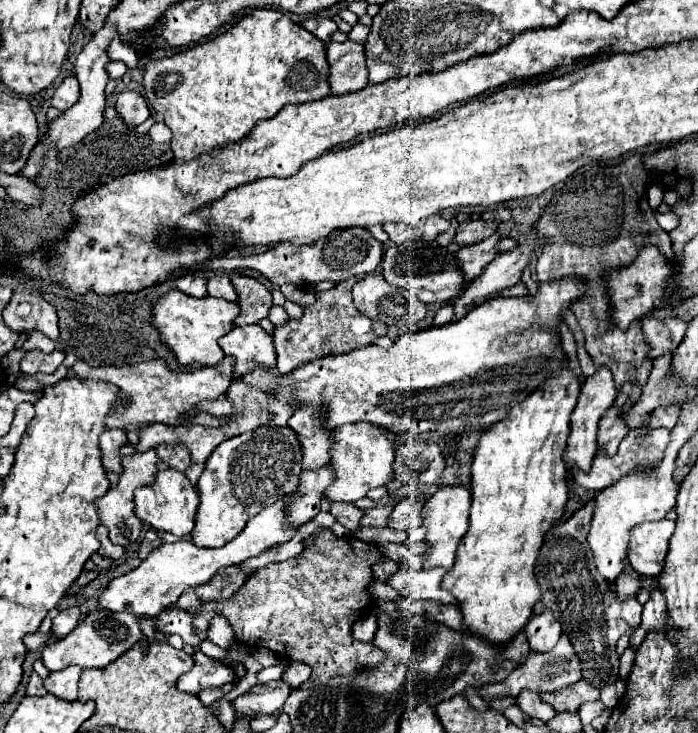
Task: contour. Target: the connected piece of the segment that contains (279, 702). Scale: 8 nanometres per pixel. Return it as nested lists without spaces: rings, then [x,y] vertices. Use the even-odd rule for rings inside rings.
[[[276,681],[270,683],[270,687],[256,687],[254,691],[236,697],[232,701],[232,707],[242,715],[278,715],[288,695],[288,683]]]

